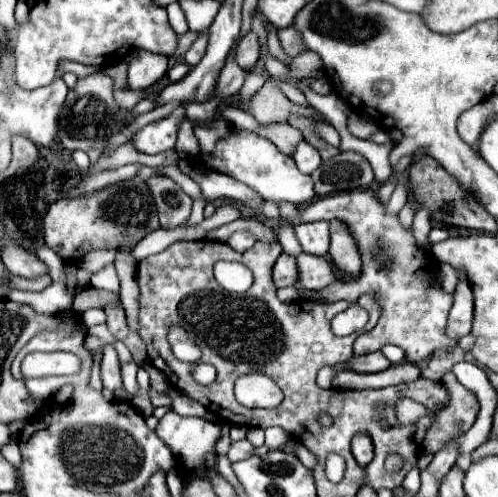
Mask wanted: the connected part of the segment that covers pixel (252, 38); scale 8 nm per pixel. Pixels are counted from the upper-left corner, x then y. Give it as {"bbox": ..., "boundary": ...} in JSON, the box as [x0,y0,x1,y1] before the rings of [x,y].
{"bbox":[236,32,260,71],"boundary":[[[248,32],[241,38],[236,46],[236,61],[244,71],[250,71],[260,55],[260,45],[258,37],[253,32]]]}

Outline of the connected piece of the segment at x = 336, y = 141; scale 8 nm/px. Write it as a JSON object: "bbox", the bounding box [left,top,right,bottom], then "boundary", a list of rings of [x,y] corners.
{"bbox":[316,121,340,147],"boundary":[[[318,121],[318,123],[316,123],[316,133],[318,133],[322,139],[326,139],[330,145],[340,147],[340,135],[336,133],[336,129],[334,129],[332,125]]]}

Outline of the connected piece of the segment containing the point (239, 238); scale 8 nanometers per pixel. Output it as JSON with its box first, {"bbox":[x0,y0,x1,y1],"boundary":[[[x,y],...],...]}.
{"bbox":[226,231,254,251],"boundary":[[[238,231],[236,235],[230,235],[230,239],[226,243],[236,251],[246,251],[254,243],[254,239],[252,239],[252,235],[248,235],[248,231]]]}

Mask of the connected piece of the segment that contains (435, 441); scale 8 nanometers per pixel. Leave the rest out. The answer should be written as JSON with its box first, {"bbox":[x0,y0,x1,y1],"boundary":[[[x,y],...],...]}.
{"bbox":[422,371,480,453],"boundary":[[[452,371],[442,375],[442,385],[448,389],[448,403],[432,413],[432,425],[422,441],[424,451],[436,453],[452,437],[466,433],[480,411],[476,395],[466,389]]]}

